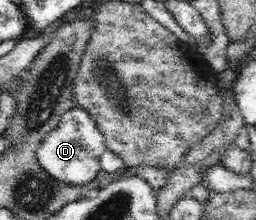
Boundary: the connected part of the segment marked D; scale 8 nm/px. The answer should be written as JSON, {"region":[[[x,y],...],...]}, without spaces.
{"region":[[[75,106],[64,112],[57,128],[40,140],[36,150],[37,162],[49,176],[65,184],[84,186],[92,182],[101,170],[101,158],[106,149],[104,135],[94,119],[82,107]]]}

